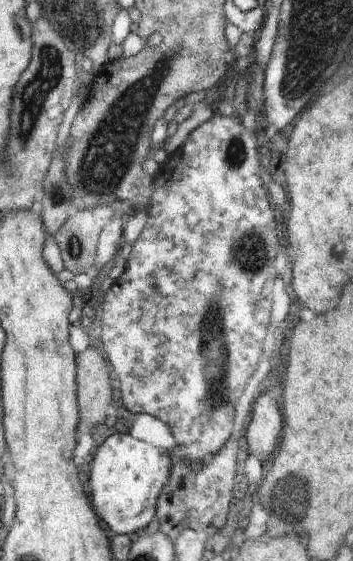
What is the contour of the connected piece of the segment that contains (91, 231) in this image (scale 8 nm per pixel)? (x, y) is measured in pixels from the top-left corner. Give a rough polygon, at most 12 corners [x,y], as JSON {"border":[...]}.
{"border":[[109,206],[72,211],[54,234],[64,268],[94,274]]}

